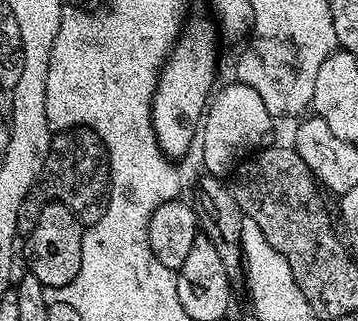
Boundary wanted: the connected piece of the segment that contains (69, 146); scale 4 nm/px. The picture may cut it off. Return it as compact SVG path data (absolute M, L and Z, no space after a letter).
M75 127L55 132L50 139L50 150L46 161L42 164L40 185L46 188L51 202L68 207L73 213L77 209L103 209L103 201L108 192L108 162L106 150L102 148L102 140L85 127Z

